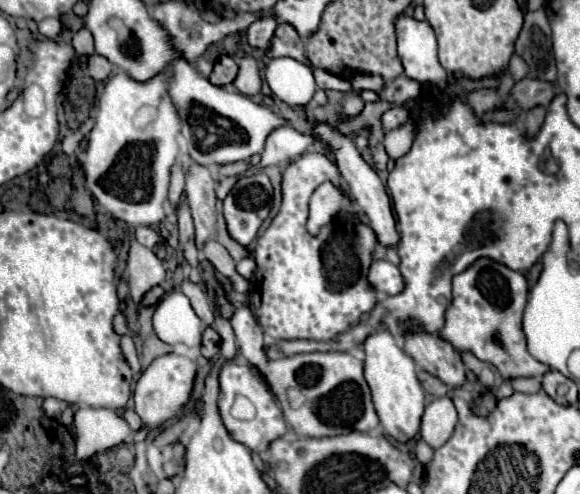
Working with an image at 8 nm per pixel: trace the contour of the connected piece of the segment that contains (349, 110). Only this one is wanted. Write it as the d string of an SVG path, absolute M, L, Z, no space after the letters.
M351 92L351 94L345 96L345 100L343 100L343 112L345 112L345 114L355 116L355 114L361 112L361 108L363 108L363 100L359 98L357 92Z

